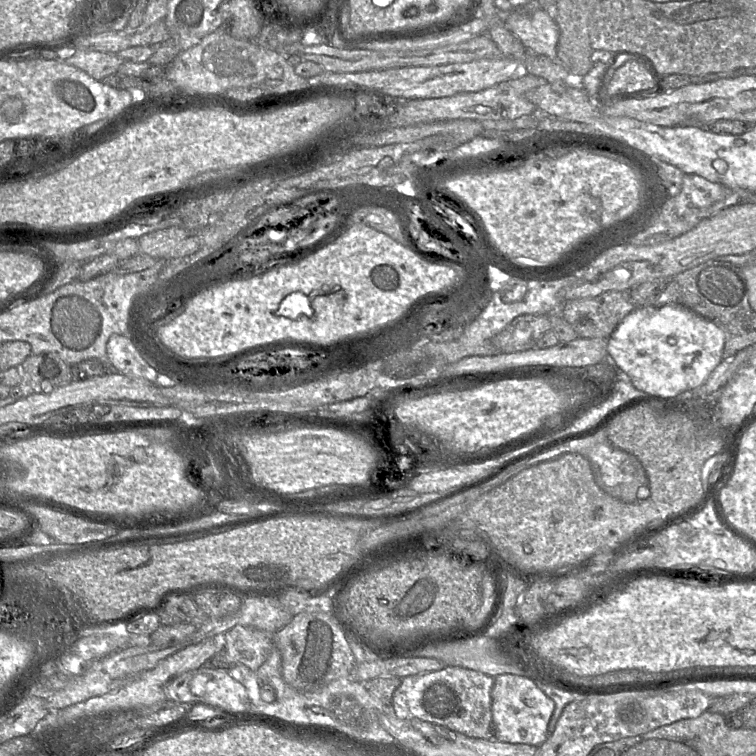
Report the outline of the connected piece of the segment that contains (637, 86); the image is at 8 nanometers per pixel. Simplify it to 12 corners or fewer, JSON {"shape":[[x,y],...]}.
{"shape":[[620,55],[608,81],[610,94],[647,91],[655,85],[639,58]]}

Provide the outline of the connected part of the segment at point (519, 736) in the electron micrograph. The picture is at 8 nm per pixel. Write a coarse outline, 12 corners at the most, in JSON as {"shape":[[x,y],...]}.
{"shape":[[494,677],[494,739],[540,746],[554,701],[532,677]]}

